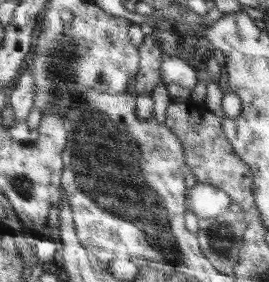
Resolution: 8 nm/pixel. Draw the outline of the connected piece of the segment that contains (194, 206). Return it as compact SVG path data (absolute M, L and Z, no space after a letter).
M197 183L187 190L185 205L196 214L198 219L218 217L229 211L231 198L220 189L209 184Z

